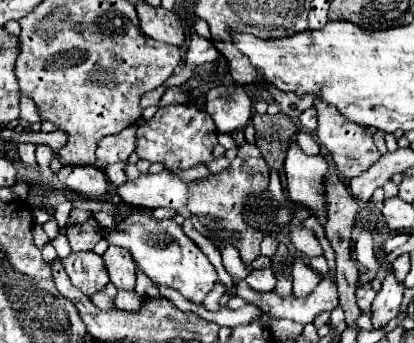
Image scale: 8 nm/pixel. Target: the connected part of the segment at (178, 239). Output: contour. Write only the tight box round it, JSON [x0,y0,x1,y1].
[99,213,217,303]

